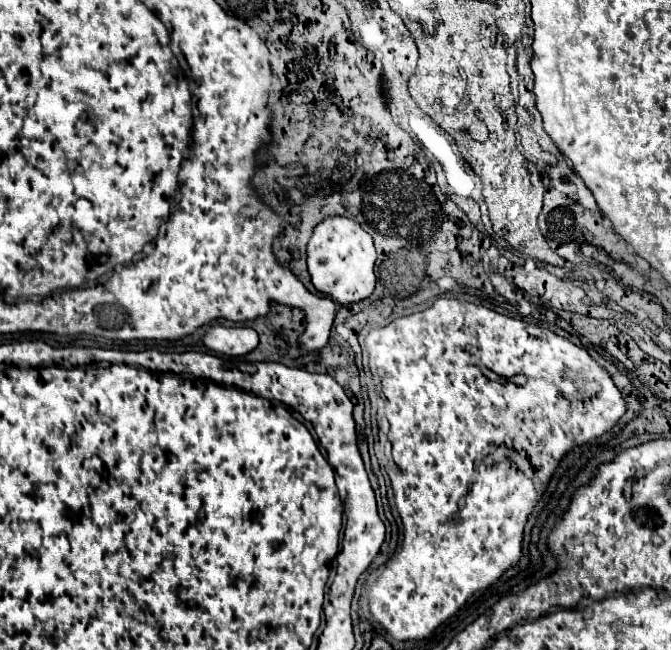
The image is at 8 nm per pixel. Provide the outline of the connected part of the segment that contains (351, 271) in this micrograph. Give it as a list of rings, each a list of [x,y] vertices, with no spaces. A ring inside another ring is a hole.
[[[340,215],[326,217],[316,225],[308,241],[306,253],[308,253],[308,271],[314,287],[320,293],[330,295],[332,301],[336,301],[338,305],[356,303],[360,299],[366,299],[374,291],[376,285],[374,265],[378,255],[372,237],[364,231],[364,227],[360,227],[358,221]]]

